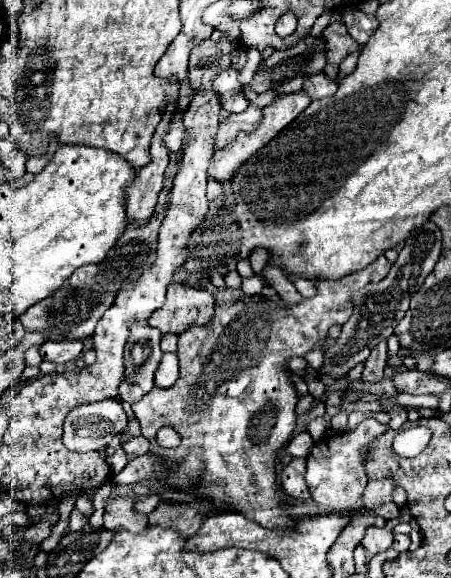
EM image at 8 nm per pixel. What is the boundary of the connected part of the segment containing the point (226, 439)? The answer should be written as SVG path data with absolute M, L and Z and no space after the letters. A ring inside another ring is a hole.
M379 256L361 272L347 274L339 280L315 278L313 284L317 294L313 298L303 298L297 304L277 304L265 296L245 296L241 288L217 288L213 320L207 326L195 324L189 328L189 332L179 336L179 380L171 388L155 386L143 396L141 402L133 404L133 412L141 424L141 434L151 442L151 452L165 458L167 462L179 462L177 472L167 478L167 484L205 498L213 498L217 508L221 506L247 512L249 520L255 520L265 528L287 528L291 516L285 510L279 510L283 490L275 482L277 452L291 440L297 424L295 404L299 396L291 380L291 372L287 370L287 362L293 356L305 356L311 350L325 352L323 342L327 338L327 330L333 324L345 324L351 316L351 292L363 288L369 282L383 280L389 268L391 262L385 260L385 256ZM161 426L171 426L181 434L181 444L177 448L159 450L155 434Z

